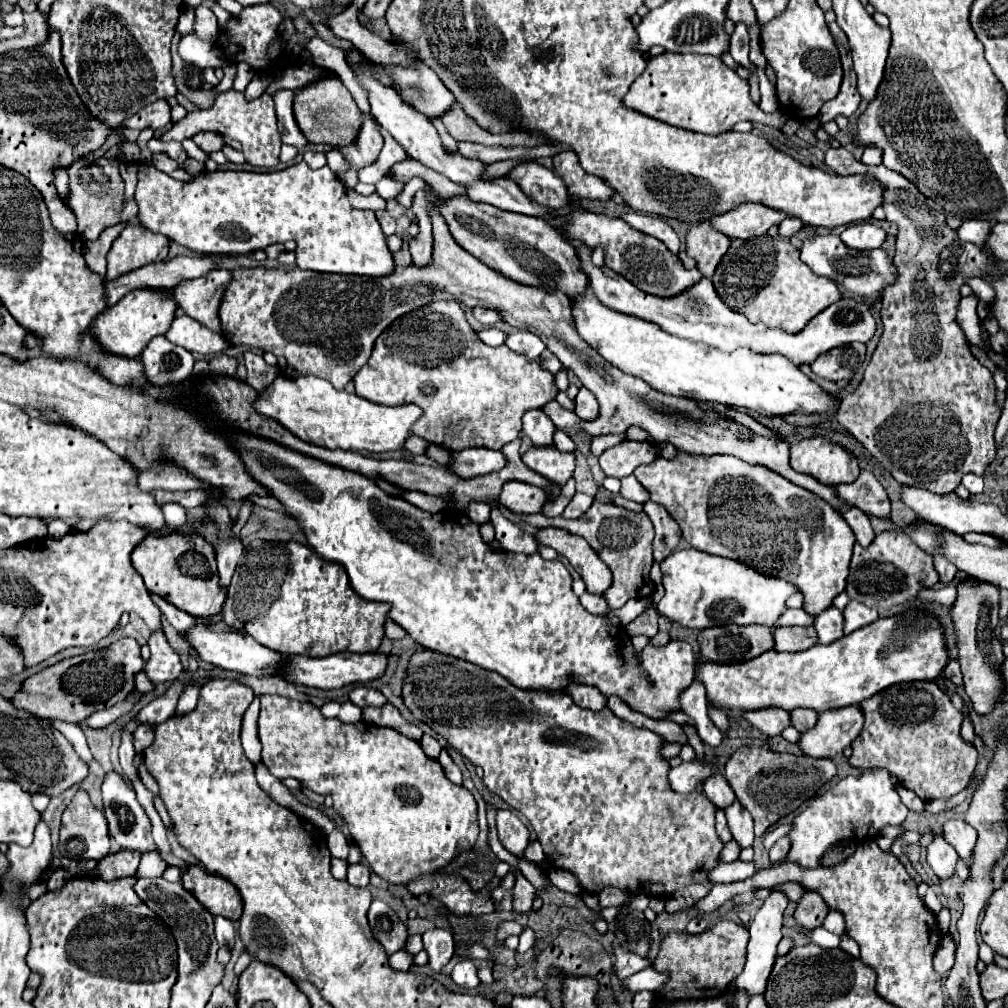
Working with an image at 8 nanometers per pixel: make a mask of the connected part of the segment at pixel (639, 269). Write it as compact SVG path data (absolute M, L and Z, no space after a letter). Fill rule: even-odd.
M579 198L569 200L567 208L569 208L569 212L561 214L563 216L563 234L567 238L571 238L573 242L585 244L591 250L603 248L605 266L615 270L617 274L625 276L629 282L633 282L643 292L659 294L659 296L675 296L675 292L683 292L683 288L695 284L695 280L701 278L697 268L685 270L681 260L677 256L673 256L661 240L655 240L653 236L637 232L623 218L609 218L605 214L589 212L581 206Z

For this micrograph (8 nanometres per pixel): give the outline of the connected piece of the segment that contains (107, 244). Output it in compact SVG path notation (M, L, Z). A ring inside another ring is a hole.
M119 222L119 224L111 226L111 228L103 230L97 240L85 244L85 260L87 260L87 266L89 266L93 272L105 276L105 268L107 268L105 256L107 256L109 248L111 248L111 242L121 234L121 231L125 228L125 224L127 224L127 222Z

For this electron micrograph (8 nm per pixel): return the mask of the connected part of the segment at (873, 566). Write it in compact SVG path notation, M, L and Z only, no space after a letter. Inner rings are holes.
M895 532L877 534L869 548L855 544L847 588L851 600L863 602L869 608L891 608L905 604L917 596L921 588L931 588L937 584L937 572L933 568L933 558L927 556L909 536L897 536Z

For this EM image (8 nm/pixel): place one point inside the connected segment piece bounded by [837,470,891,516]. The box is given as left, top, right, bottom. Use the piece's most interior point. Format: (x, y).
(866, 493)

